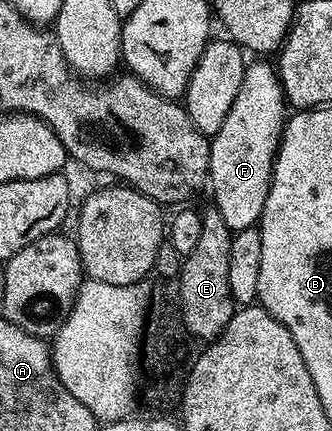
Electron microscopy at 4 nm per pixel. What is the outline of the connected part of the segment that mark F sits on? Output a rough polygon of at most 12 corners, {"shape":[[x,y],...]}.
{"shape":[[255,59],[210,138],[209,189],[232,231],[263,216],[289,102]]}

